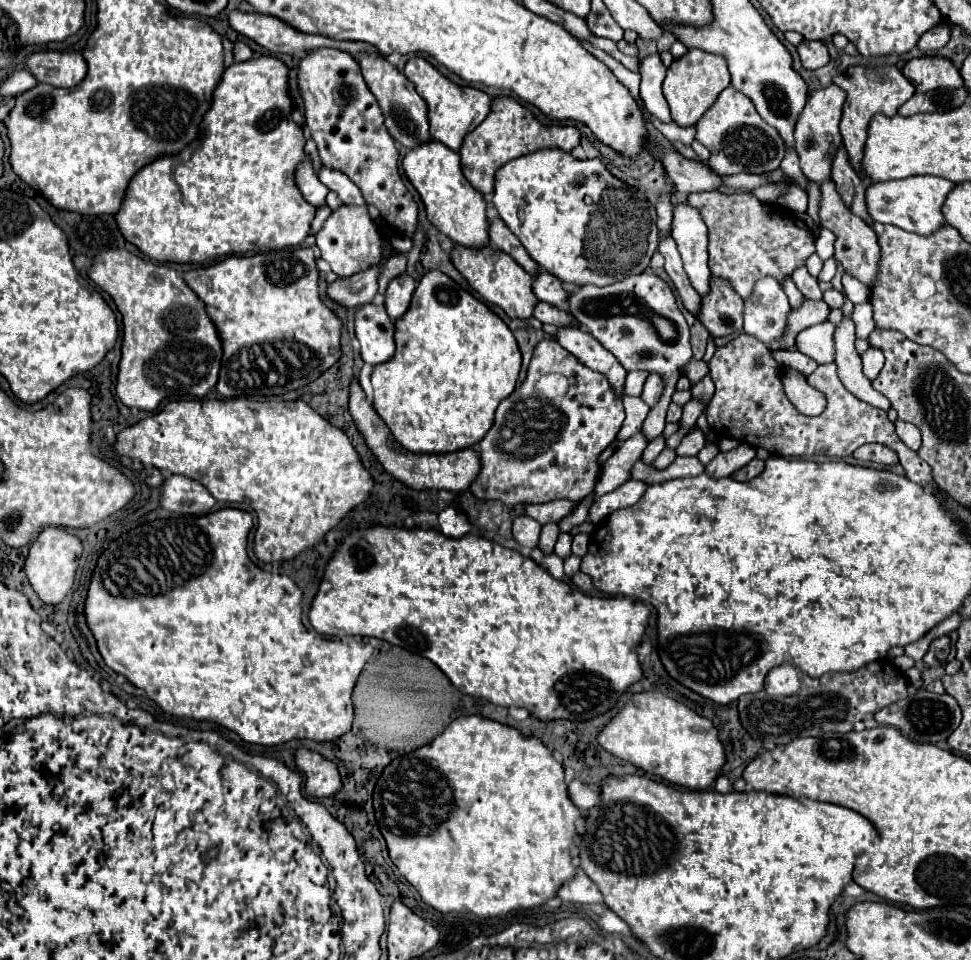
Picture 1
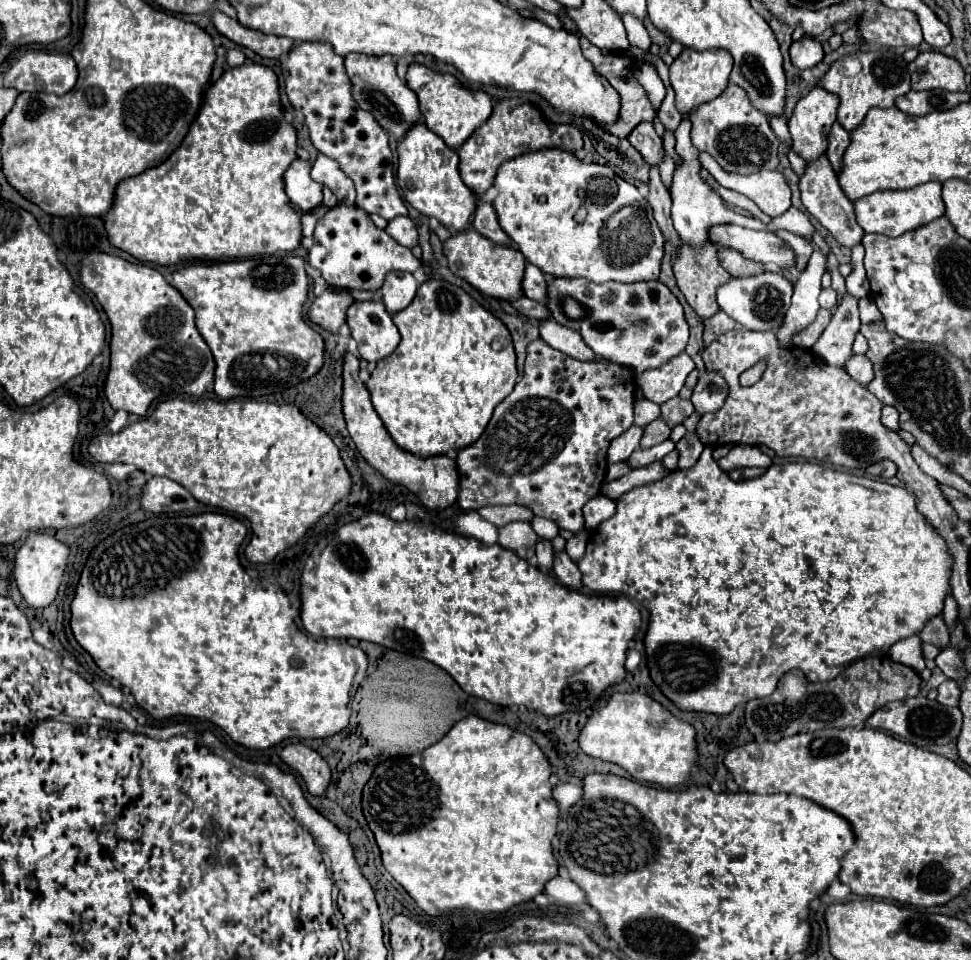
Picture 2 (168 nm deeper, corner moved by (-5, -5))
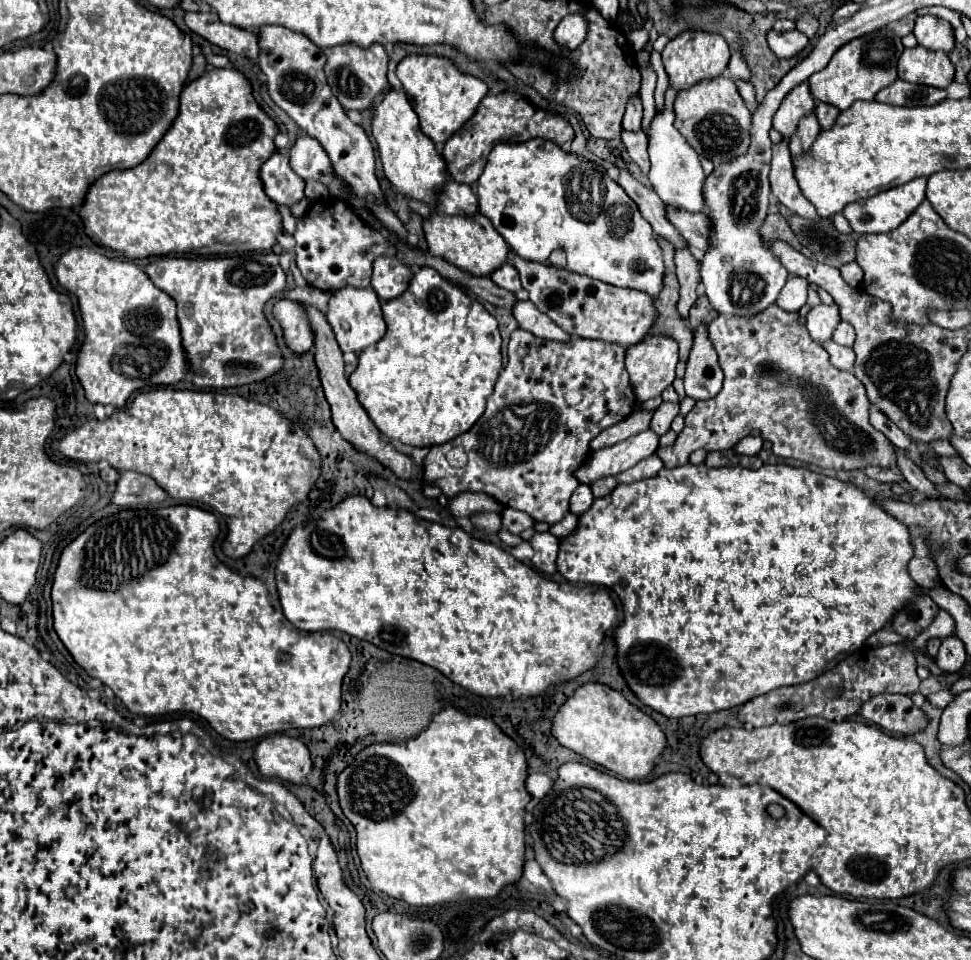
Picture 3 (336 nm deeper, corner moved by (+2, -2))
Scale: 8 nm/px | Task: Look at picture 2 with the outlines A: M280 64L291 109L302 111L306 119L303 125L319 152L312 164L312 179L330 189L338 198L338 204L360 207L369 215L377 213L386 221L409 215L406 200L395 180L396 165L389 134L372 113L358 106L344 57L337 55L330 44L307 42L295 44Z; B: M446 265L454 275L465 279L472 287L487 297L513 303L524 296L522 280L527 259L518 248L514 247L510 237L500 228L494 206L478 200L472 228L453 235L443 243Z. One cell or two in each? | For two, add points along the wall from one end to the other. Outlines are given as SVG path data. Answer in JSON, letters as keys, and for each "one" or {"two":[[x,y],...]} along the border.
{"A":{"two":[[319,153],[322,152],[332,158],[351,180],[355,189],[356,205]]},"B":{"two":[[472,228],[496,244],[513,247]]}}

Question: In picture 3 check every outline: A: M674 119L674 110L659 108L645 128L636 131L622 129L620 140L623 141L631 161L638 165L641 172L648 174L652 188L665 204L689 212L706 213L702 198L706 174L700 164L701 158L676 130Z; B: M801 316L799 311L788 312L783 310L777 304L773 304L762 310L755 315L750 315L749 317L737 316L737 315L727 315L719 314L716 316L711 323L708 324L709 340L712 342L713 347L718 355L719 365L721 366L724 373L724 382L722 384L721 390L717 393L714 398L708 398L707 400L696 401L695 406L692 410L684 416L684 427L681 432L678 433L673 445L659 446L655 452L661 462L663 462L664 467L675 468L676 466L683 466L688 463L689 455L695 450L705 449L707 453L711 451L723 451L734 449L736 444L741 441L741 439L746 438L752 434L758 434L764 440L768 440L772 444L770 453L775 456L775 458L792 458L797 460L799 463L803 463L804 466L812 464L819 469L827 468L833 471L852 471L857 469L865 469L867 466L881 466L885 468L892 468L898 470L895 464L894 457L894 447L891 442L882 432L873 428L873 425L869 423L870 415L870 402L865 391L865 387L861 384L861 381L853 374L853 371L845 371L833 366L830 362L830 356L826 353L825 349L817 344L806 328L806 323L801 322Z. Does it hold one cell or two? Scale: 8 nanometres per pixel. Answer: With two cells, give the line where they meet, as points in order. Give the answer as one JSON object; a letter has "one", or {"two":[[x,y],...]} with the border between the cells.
{"A":{"two":[[645,128],[645,148],[649,158],[647,173]]},"B":"one"}

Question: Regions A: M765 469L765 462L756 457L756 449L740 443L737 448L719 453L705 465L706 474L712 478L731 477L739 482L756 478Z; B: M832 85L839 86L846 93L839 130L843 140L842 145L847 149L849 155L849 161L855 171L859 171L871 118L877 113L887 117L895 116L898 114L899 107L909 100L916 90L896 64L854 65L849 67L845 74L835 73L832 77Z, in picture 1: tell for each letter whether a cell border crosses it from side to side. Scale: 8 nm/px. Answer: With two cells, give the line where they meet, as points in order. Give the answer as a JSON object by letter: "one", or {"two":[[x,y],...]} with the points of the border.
{"A":{"two":[[756,457],[753,457],[729,476]]},"B":"one"}

